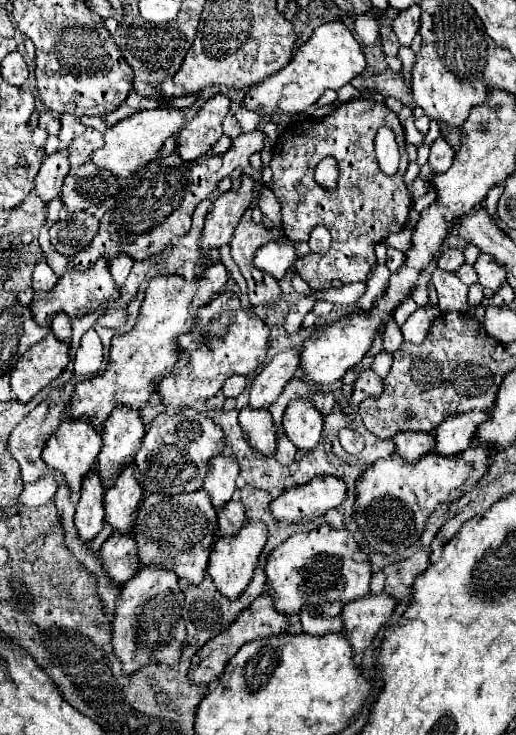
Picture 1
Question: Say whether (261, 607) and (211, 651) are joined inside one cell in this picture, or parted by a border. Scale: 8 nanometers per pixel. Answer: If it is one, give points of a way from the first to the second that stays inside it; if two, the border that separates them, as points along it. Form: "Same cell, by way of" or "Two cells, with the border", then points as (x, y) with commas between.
Same cell, by way of (243, 634)

